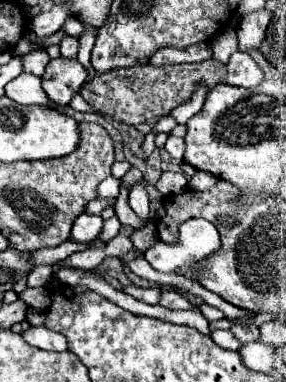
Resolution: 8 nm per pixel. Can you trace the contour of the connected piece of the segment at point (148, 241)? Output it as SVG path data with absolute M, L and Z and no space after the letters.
M155 223L145 225L143 229L137 229L131 233L131 243L135 249L139 251L147 251L149 245L157 243L157 235L155 235Z

